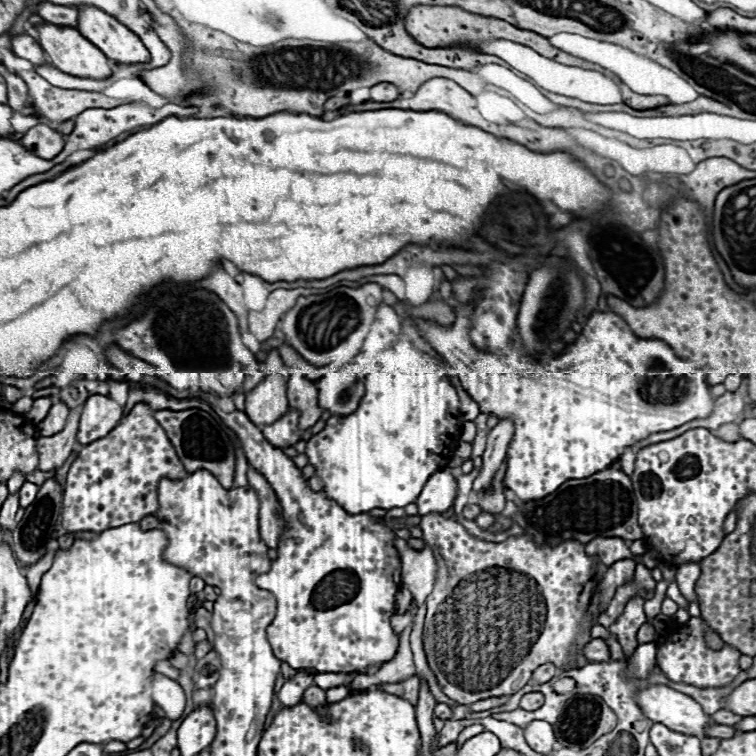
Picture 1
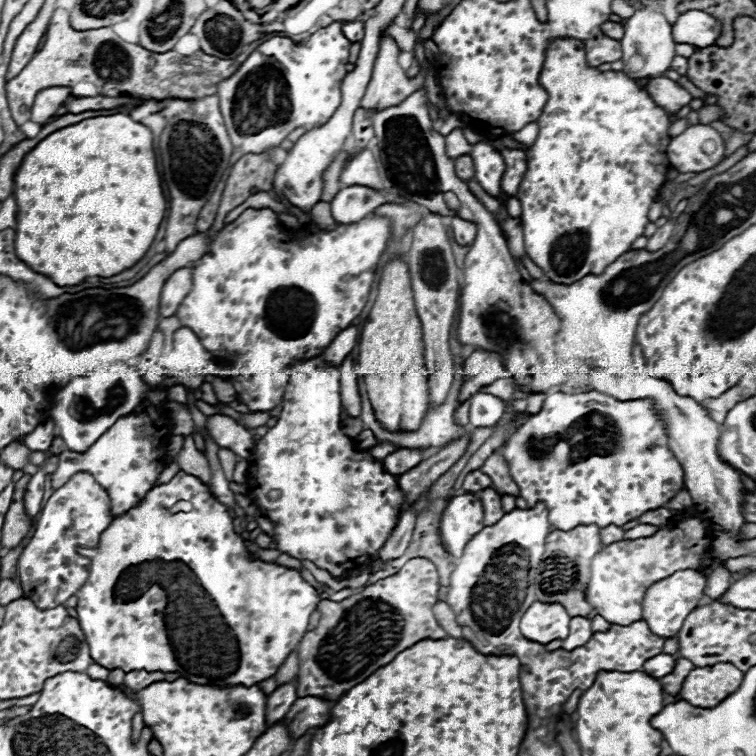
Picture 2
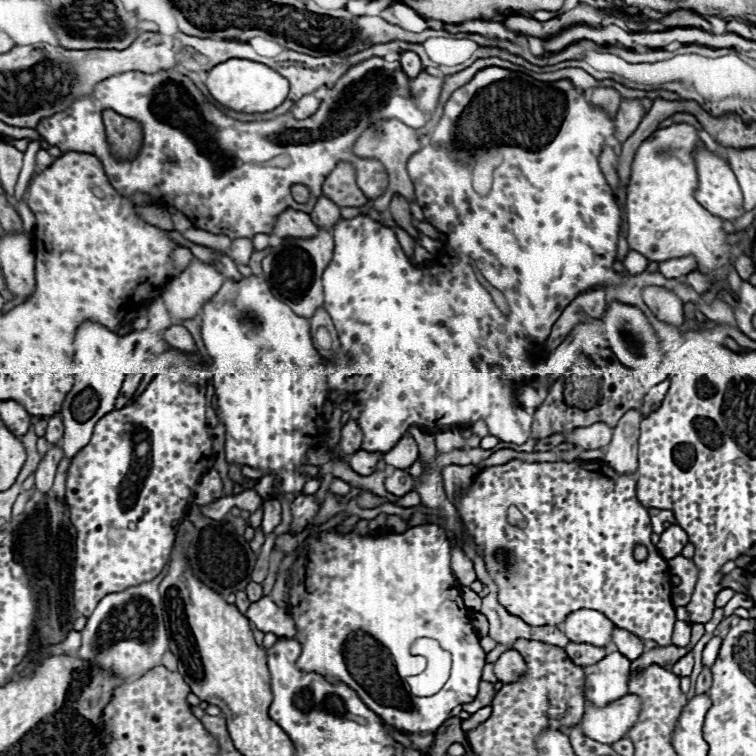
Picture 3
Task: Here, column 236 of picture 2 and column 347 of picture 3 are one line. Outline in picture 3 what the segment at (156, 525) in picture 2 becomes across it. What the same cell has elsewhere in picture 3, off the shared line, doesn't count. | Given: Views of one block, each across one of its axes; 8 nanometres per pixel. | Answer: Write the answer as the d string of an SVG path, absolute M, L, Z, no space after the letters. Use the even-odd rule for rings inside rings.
M422 524L422 526L414 526L402 534L392 534L392 536L382 536L382 538L370 538L370 536L358 536L358 534L336 534L336 532L330 532L330 534L324 534L316 540L310 540L306 544L306 548L302 550L302 554L298 556L296 564L294 564L294 590L292 590L292 598L290 598L290 604L288 606L288 612L294 616L296 620L296 628L300 630L296 634L296 640L302 644L302 654L296 662L296 666L302 670L302 672L316 672L316 674L322 674L326 676L330 682L344 682L348 684L352 690L358 692L358 696L364 700L364 704L374 710L386 724L394 726L396 730L400 730L404 736L410 738L410 742L414 746L418 746L418 750L422 754L428 752L428 748L432 748L434 744L434 734L438 730L440 724L444 724L444 720L450 718L450 712L452 708L456 706L462 706L462 704L468 704L470 700L476 698L478 694L478 684L482 680L482 668L486 664L486 652L482 650L480 646L480 638L478 634L474 632L472 624L470 624L470 618L468 618L468 608L464 606L462 602L462 596L458 600L458 594L460 594L460 588L458 588L458 582L452 574L452 568L450 568L450 540L446 536L446 532L436 526L436 524ZM416 638L434 638L442 644L444 650L452 652L452 674L450 674L450 680L444 684L444 688L436 694L436 696L420 696L420 698L414 698L410 694L410 686L406 684L404 676L398 674L398 662L394 662L394 652L402 652L402 654L410 654L410 644L416 640Z

